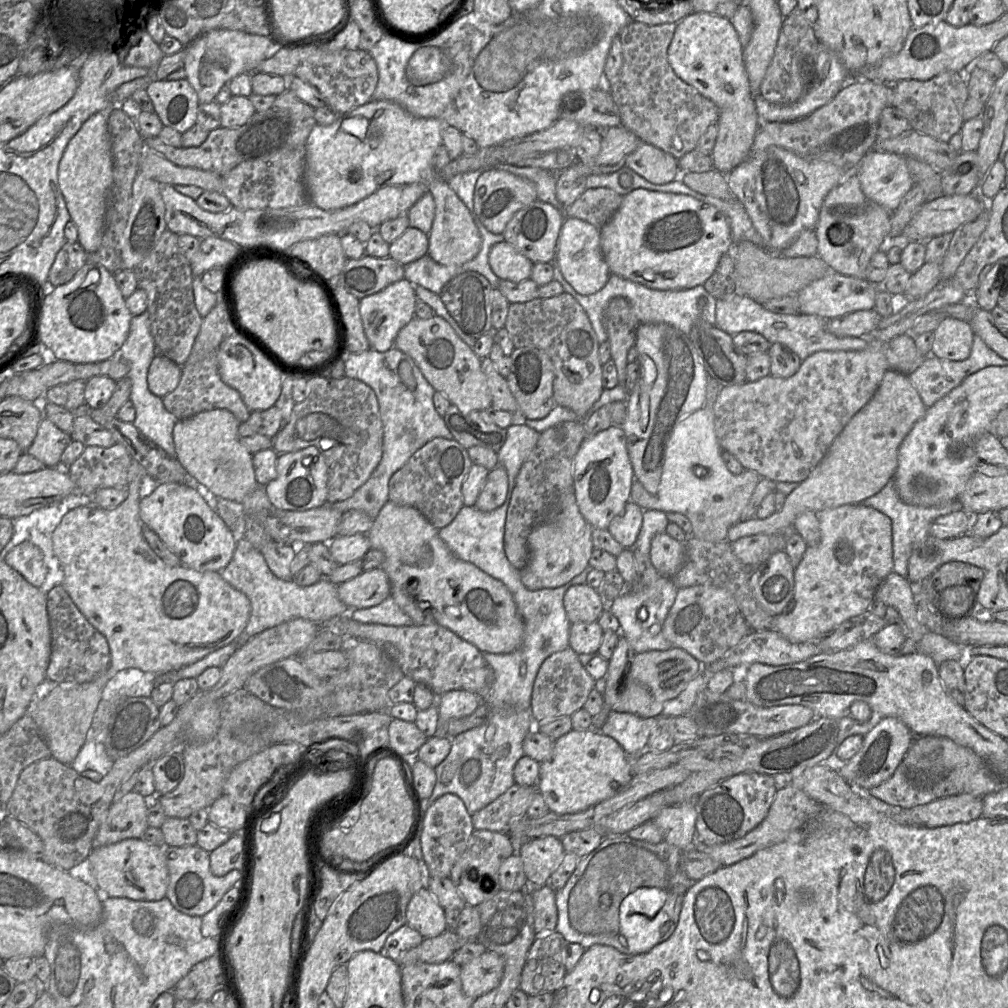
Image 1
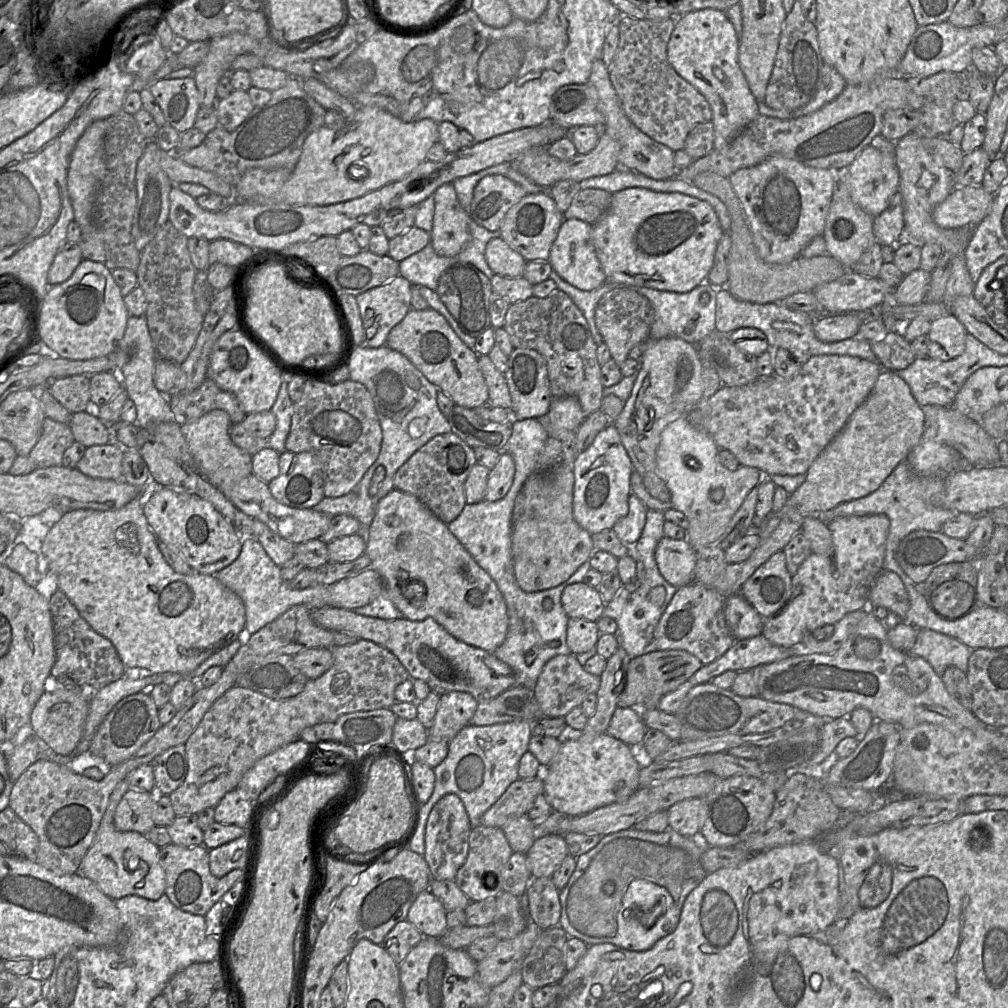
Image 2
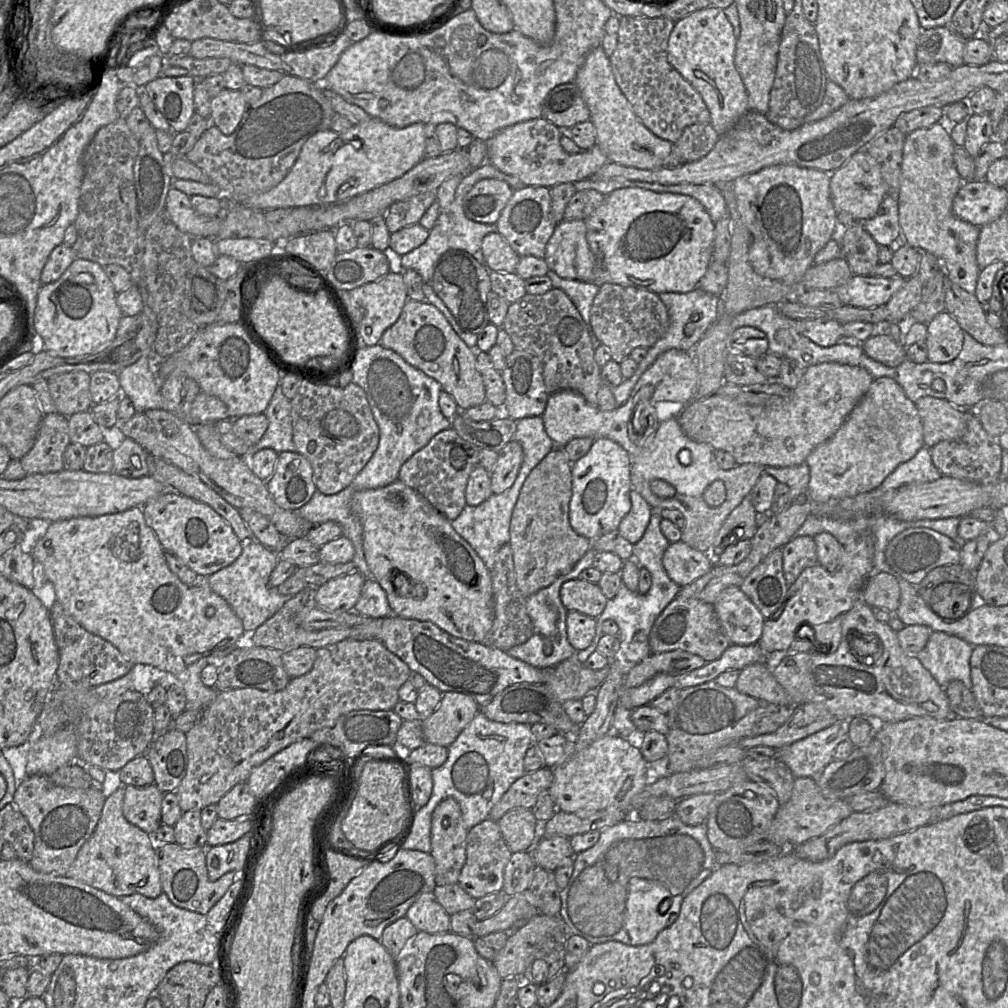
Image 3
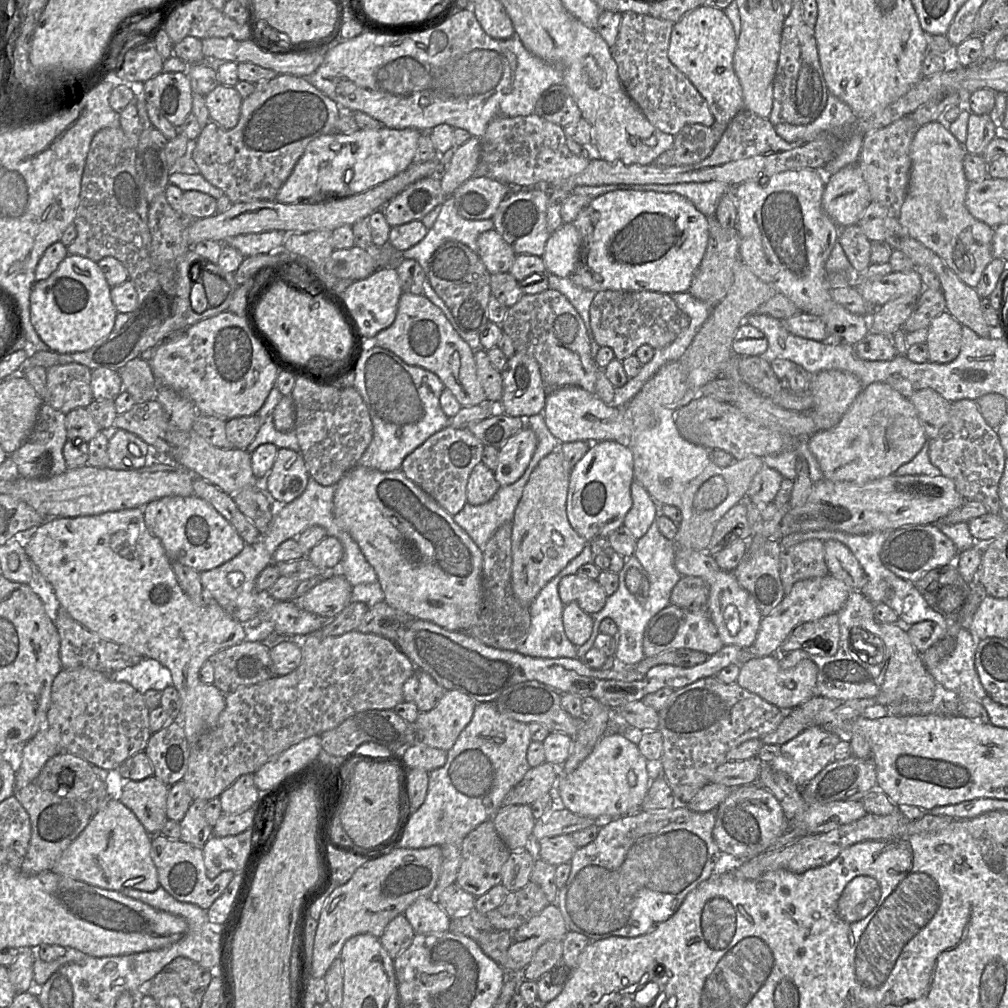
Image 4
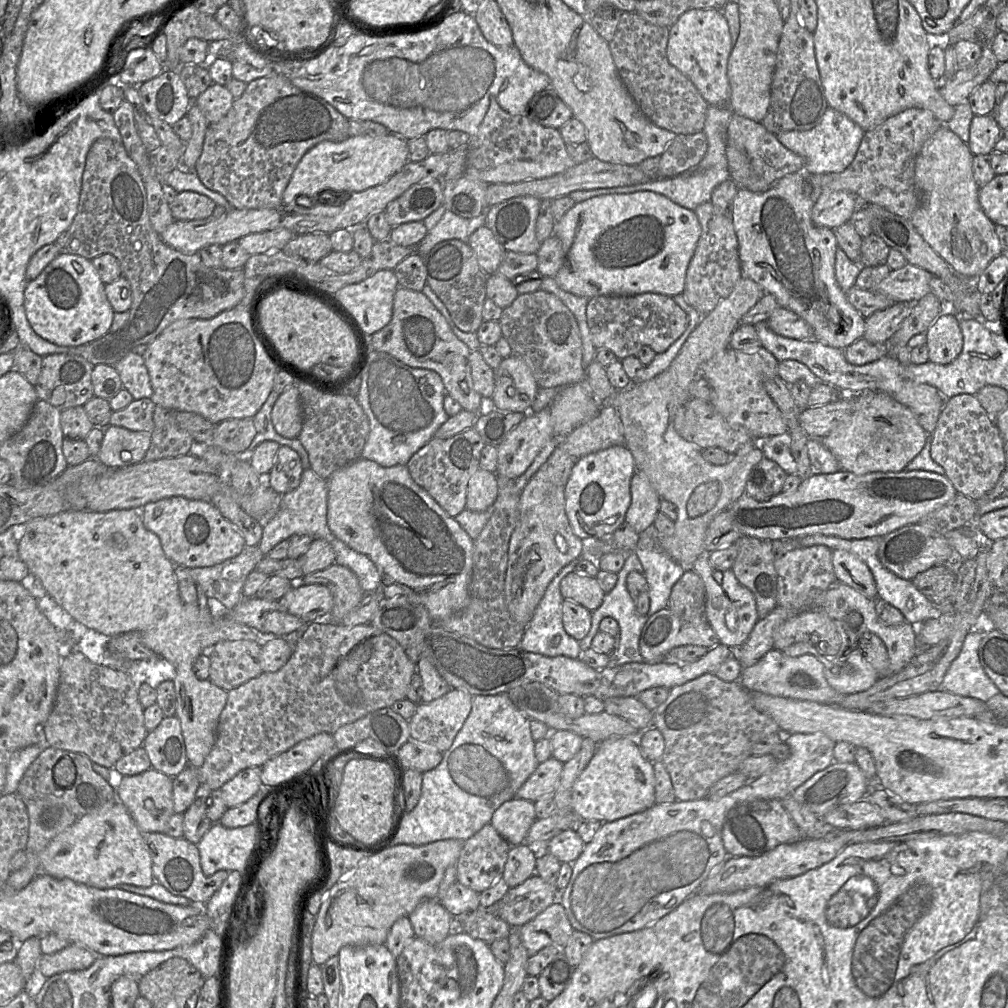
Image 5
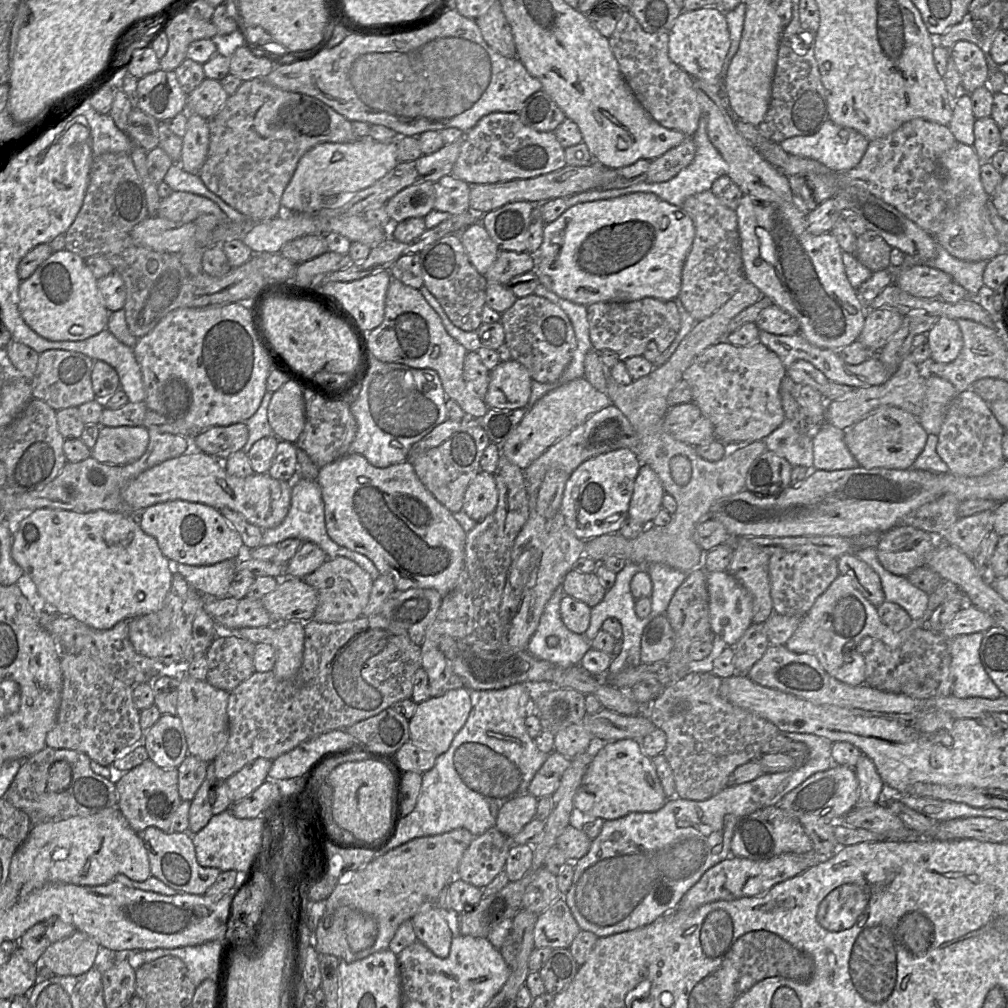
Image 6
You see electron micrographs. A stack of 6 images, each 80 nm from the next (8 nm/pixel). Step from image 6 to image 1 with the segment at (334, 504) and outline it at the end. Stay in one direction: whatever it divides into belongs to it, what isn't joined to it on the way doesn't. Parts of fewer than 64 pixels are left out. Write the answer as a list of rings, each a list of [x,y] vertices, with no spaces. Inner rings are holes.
[[[390,500],[374,519],[367,536],[371,549],[380,550],[385,555],[380,568],[388,576],[394,601],[411,618],[414,625],[435,622],[473,644],[482,653],[513,652],[522,643],[525,625],[512,594],[501,581],[489,576],[474,564],[456,557],[439,537],[438,531],[417,509],[398,506]]]

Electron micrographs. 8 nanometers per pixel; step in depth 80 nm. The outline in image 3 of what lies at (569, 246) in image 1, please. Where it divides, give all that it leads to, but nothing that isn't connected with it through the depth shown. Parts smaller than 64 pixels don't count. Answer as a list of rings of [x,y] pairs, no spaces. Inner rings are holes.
[[[583,220],[558,223],[546,245],[544,261],[563,279],[594,283],[594,259]]]

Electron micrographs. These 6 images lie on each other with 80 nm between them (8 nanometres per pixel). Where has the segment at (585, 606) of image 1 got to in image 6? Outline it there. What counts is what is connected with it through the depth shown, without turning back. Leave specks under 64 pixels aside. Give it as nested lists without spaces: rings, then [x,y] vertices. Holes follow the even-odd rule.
[[[571,569],[563,580],[564,594],[584,602],[590,608],[603,600],[606,591],[596,572],[582,573]]]

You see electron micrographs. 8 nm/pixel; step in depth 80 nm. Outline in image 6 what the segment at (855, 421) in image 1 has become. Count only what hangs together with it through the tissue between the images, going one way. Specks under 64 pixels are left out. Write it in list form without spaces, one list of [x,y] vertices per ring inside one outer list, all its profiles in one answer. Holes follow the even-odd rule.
[[[881,406],[844,431],[850,452],[859,466],[867,469],[910,469],[924,449],[928,436],[918,418],[894,406]]]

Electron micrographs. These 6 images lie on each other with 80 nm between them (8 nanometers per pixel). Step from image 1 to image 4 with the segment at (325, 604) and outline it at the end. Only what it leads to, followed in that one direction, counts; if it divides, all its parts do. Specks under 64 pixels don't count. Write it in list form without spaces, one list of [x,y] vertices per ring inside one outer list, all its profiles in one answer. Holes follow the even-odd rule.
[[[260,534],[260,539],[245,544],[243,550],[230,561],[212,570],[200,572],[204,591],[240,623],[248,623],[263,611],[267,611],[276,601],[267,591],[258,591],[255,587],[259,574],[273,563],[273,556],[267,551]]]

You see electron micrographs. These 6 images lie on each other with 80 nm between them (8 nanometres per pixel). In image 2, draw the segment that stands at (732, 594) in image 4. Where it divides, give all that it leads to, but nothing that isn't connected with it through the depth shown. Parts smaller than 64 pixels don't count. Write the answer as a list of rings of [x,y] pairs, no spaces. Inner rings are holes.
[[[664,536],[655,549],[655,560],[663,578],[676,588],[694,582],[696,552],[687,539]],[[741,593],[726,597],[724,615],[726,624],[736,641],[762,634],[764,619]]]

